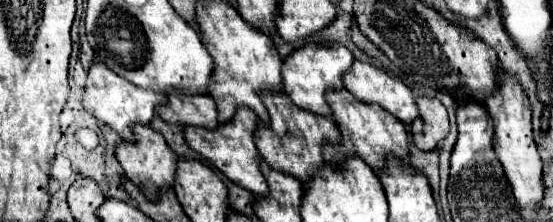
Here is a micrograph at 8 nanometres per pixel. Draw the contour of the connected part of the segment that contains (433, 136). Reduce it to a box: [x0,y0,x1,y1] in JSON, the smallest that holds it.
[412,97,448,149]

